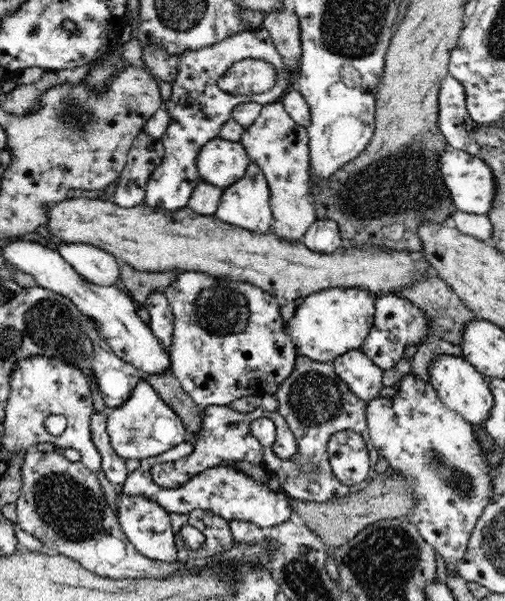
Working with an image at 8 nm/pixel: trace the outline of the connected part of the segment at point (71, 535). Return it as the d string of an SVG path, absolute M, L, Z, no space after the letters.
M27 451L23 459L22 490L16 499L16 526L29 535L39 539L46 548L63 554L95 575L111 579L165 579L179 574L183 570L183 562L164 562L146 558L128 541L117 516L113 514L105 499L97 473L91 472L82 461L73 462L56 451Z

